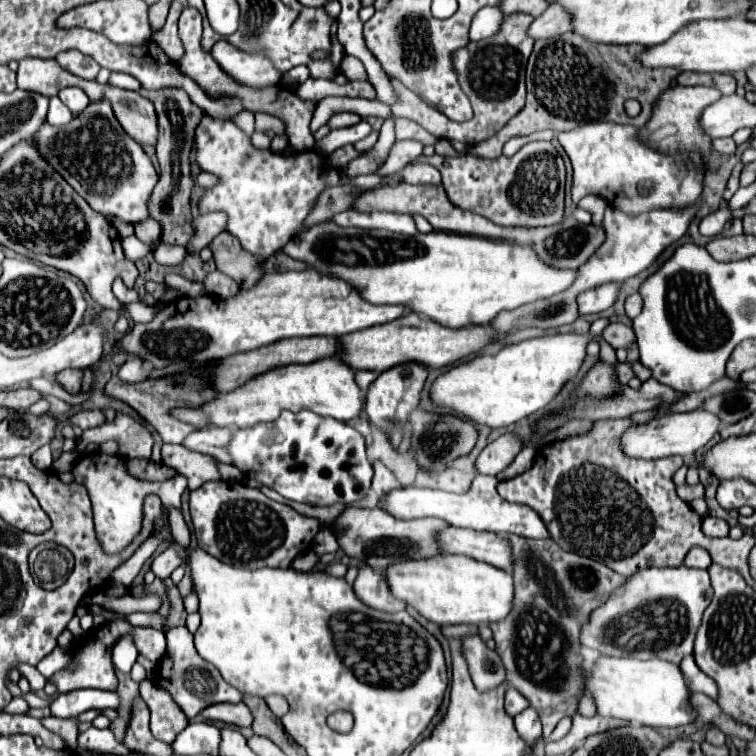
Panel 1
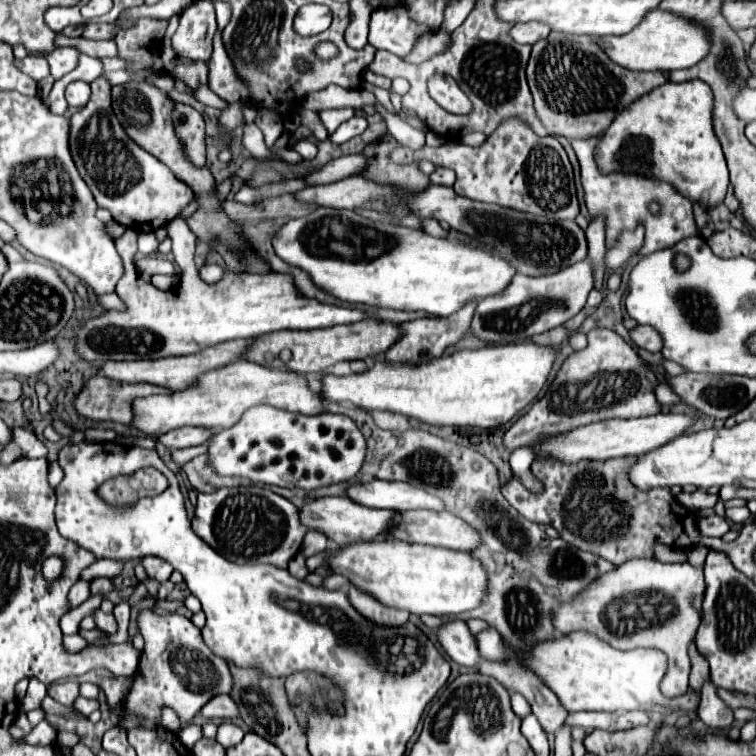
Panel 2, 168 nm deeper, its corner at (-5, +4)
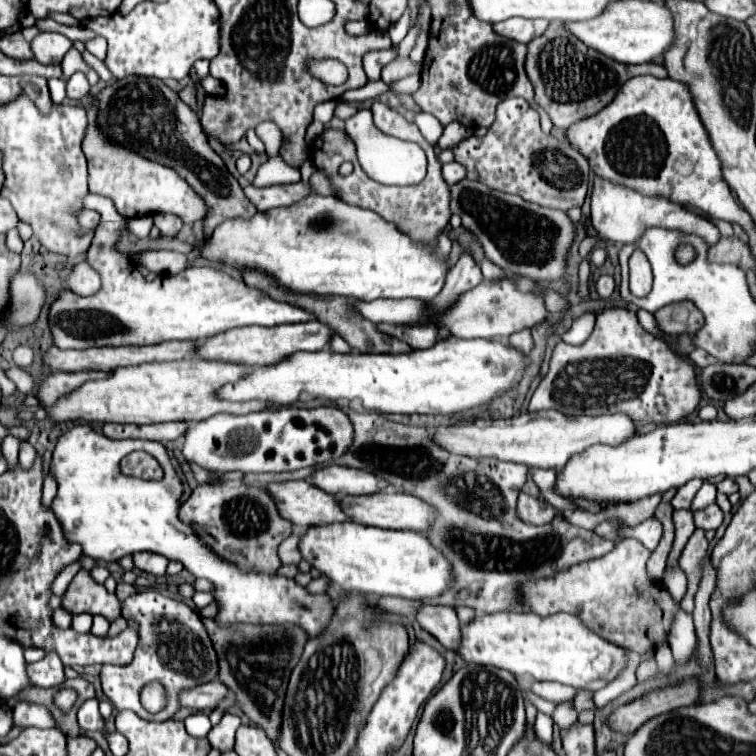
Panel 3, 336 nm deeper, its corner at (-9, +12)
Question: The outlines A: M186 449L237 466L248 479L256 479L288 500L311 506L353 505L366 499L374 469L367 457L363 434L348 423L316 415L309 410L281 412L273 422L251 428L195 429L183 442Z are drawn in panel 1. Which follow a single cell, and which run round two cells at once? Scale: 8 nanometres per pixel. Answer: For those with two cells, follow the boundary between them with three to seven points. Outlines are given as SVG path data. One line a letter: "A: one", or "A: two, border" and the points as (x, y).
A: two, border (233, 430), (232, 437), (228, 442), (228, 454), (233, 463)

